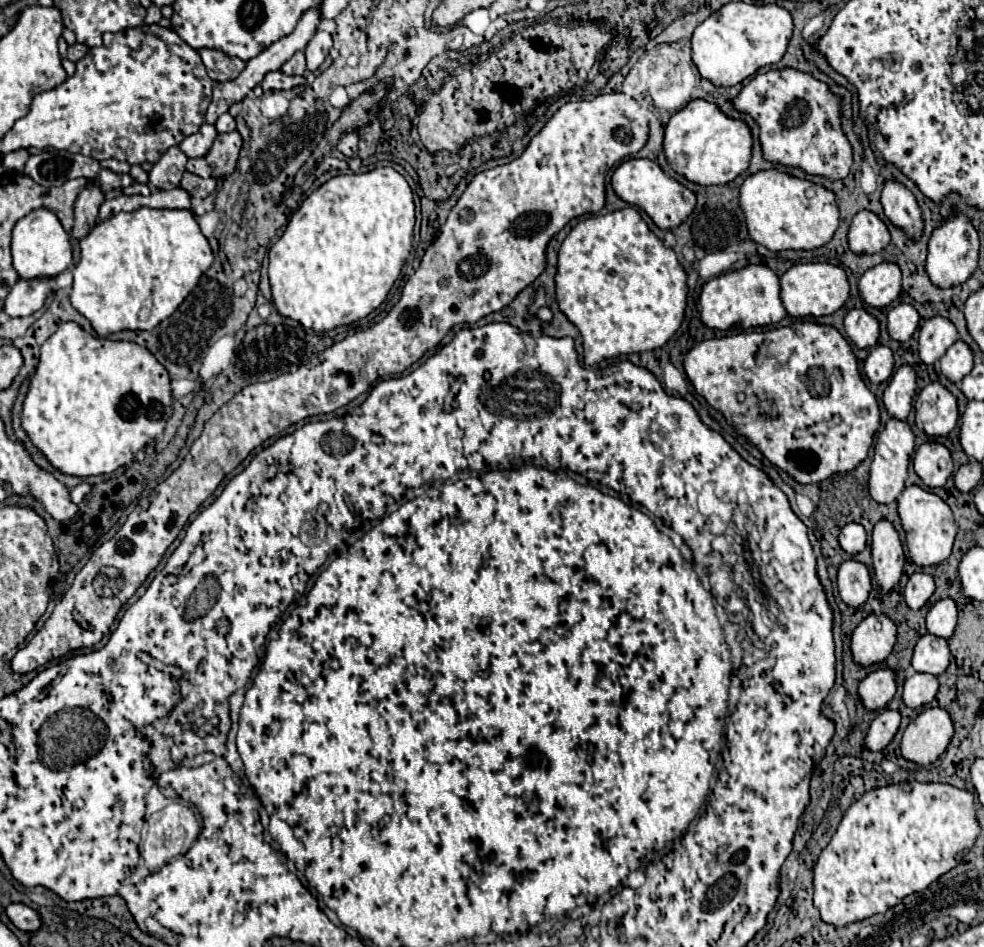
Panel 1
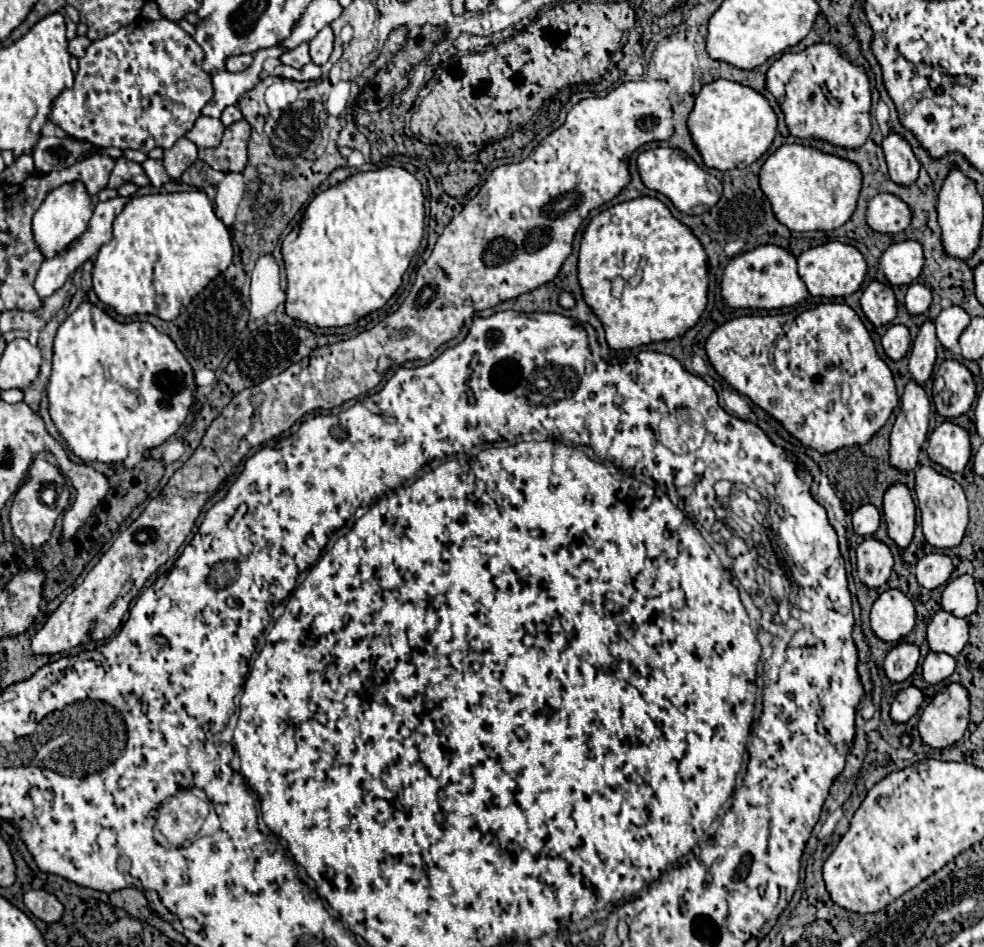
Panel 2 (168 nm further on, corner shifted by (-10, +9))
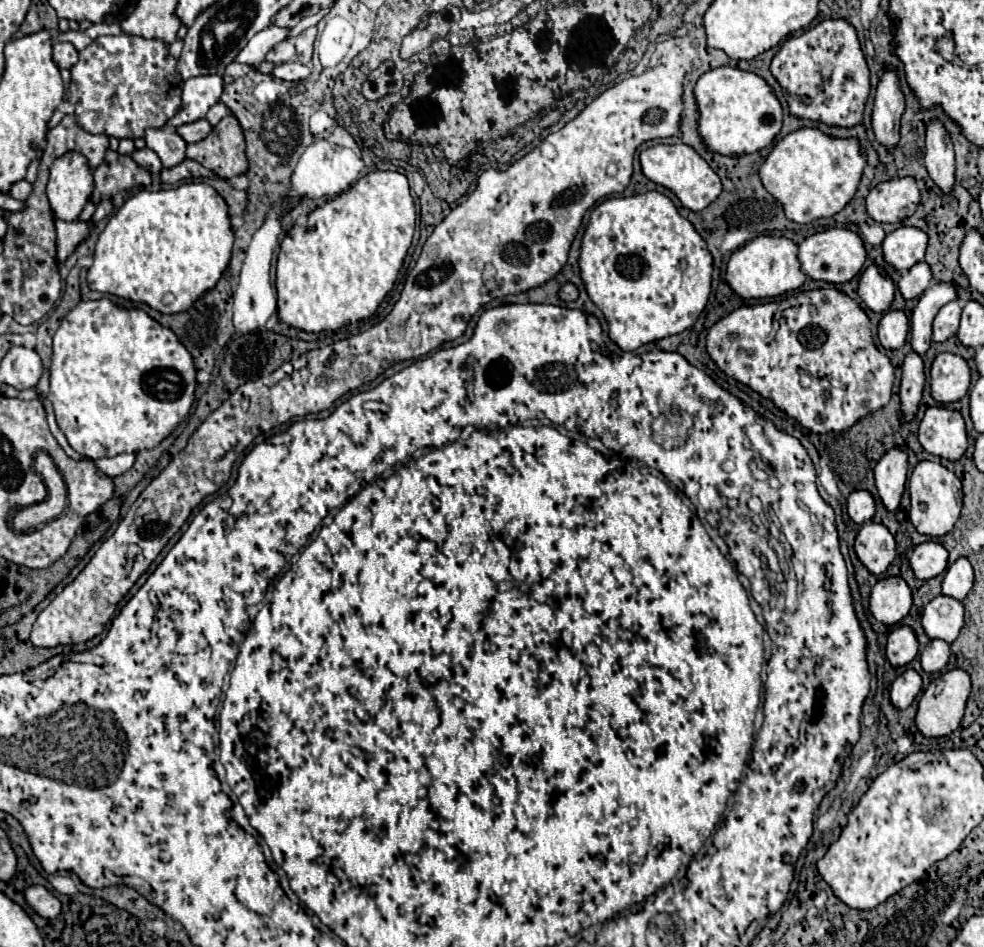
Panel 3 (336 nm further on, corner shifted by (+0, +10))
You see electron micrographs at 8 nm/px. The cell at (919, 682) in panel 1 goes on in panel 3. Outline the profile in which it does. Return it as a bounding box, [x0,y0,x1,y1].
[920,640,950,672]

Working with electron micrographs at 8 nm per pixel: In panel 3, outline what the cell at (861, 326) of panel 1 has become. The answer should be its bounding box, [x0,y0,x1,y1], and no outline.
[858,264,894,312]

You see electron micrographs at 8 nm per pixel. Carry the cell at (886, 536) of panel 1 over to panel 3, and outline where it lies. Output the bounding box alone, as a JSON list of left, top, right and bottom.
[874,446,908,512]

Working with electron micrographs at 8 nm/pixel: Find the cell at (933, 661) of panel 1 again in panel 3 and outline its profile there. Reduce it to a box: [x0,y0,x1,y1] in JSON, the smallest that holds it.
[922,596,964,644]

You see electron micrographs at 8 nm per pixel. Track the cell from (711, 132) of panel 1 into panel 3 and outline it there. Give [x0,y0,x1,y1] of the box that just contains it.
[696,68,782,156]

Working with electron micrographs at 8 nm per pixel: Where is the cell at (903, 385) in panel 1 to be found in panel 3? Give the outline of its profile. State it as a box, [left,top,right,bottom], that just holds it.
[910,282,958,354]

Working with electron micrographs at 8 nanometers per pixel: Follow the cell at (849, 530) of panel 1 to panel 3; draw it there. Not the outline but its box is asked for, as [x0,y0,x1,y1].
[848,490,876,524]

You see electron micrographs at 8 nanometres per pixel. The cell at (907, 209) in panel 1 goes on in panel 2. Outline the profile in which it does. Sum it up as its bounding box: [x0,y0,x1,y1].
[882,133,920,187]

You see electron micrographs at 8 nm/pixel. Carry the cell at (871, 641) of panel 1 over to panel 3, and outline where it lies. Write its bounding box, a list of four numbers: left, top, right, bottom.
[870,576,912,626]

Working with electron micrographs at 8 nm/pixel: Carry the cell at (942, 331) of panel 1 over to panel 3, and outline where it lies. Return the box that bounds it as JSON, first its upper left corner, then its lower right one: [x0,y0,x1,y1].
[934,302,960,342]

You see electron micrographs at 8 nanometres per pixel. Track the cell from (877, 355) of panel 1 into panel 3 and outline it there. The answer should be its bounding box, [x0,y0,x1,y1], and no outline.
[878,310,908,350]

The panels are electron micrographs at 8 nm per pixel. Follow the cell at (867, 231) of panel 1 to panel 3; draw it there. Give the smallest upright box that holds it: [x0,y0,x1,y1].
[866,176,918,224]

